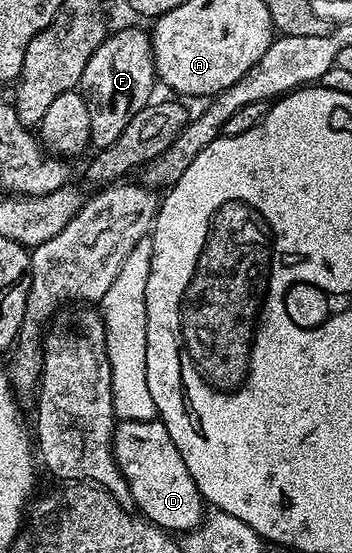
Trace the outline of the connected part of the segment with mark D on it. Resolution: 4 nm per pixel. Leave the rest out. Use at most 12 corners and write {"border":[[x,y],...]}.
{"border":[[159,418],[117,422],[112,452],[136,511],[169,533],[204,498]]}

